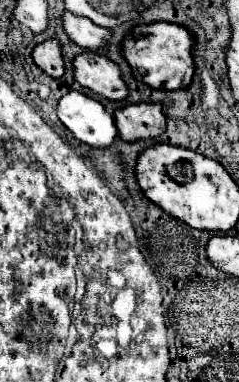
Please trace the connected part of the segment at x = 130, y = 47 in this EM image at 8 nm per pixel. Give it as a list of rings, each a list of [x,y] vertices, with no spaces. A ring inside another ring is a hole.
[[[150,23],[150,25],[136,25],[130,33],[122,39],[122,55],[132,67],[132,73],[138,75],[142,83],[152,89],[186,89],[194,75],[194,59],[192,59],[194,37],[186,27],[174,23]],[[136,33],[144,33],[142,39],[134,41]]]

